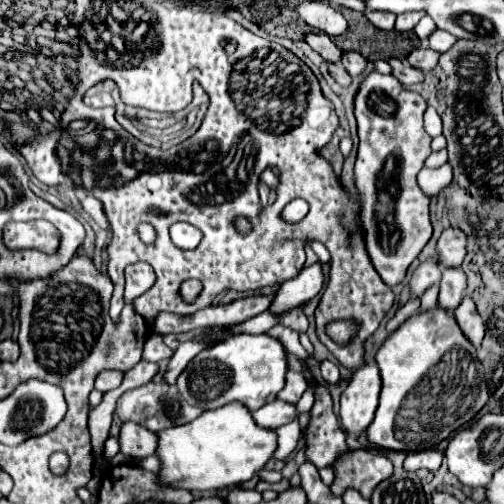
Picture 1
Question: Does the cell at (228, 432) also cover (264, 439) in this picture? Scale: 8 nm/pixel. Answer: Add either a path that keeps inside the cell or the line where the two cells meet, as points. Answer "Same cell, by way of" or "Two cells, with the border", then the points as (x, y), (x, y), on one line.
Same cell, by way of (247, 435)

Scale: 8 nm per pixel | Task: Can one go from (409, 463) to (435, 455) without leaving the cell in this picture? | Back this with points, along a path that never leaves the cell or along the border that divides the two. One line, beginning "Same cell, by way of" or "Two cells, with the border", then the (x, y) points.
Same cell, by way of (416, 459)

